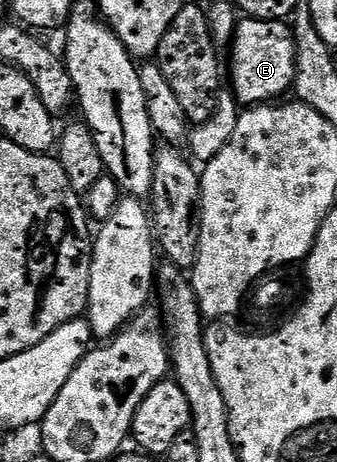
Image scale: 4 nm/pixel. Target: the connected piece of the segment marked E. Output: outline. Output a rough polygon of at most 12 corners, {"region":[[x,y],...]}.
{"region":[[239,20],[228,65],[242,107],[294,84],[286,21]]}

